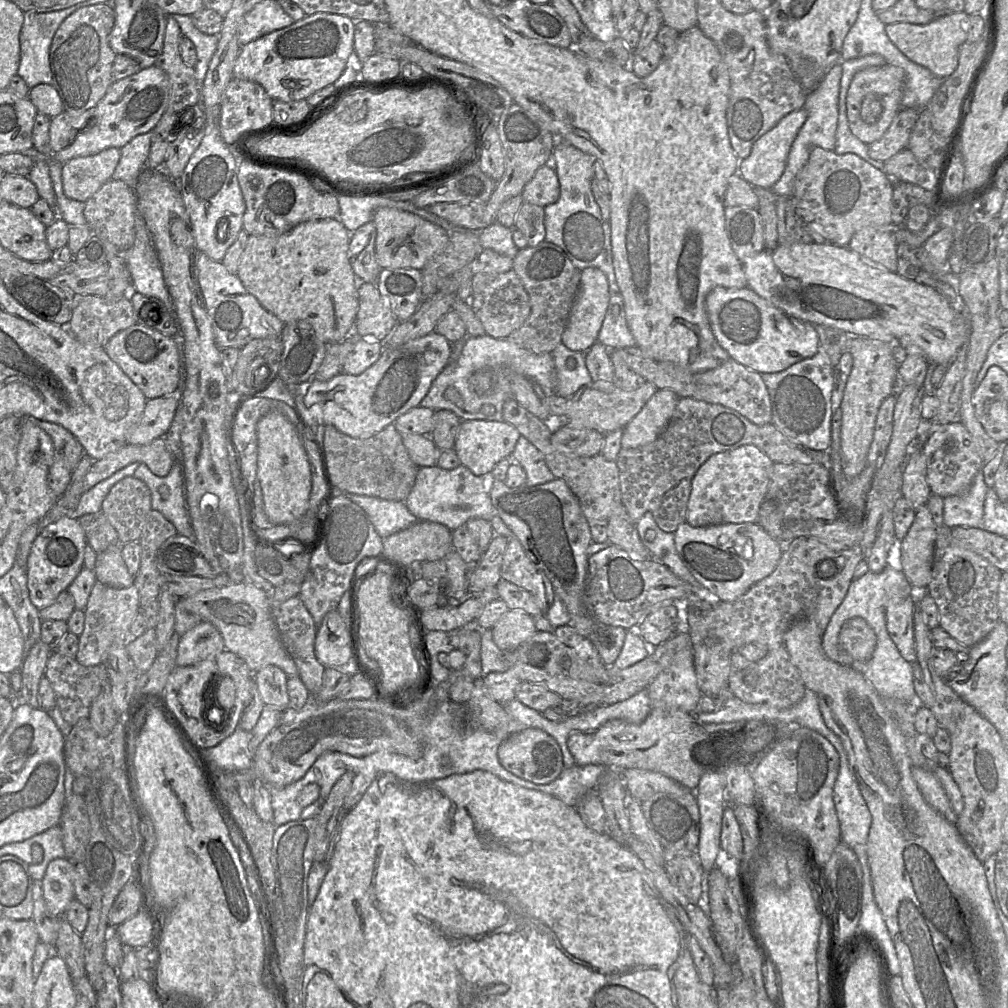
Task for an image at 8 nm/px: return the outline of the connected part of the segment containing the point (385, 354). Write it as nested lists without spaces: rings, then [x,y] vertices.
[[[437,331],[398,347],[385,347],[378,361],[360,375],[340,372],[328,381],[313,378],[302,392],[304,404],[323,425],[334,426],[353,438],[369,438],[393,424],[399,416],[420,406],[433,381],[451,361],[452,348],[453,345]]]

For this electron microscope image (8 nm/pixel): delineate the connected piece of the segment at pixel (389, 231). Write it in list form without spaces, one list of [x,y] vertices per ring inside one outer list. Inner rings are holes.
[[[379,208],[373,220],[377,230],[376,259],[382,269],[414,268],[422,270],[437,251],[449,240],[449,233],[442,227],[408,211]]]

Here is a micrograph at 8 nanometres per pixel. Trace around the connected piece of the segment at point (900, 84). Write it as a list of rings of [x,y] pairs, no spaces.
[[[889,64],[868,67],[854,75],[846,98],[847,118],[851,132],[861,142],[870,145],[884,135],[902,109],[904,83],[904,71]]]

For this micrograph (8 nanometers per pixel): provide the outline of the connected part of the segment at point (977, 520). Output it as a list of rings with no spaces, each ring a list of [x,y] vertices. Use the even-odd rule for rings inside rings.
[[[982,469],[977,472],[969,491],[960,496],[949,496],[944,501],[944,525],[947,527],[981,527],[984,516],[984,502],[989,490]]]

